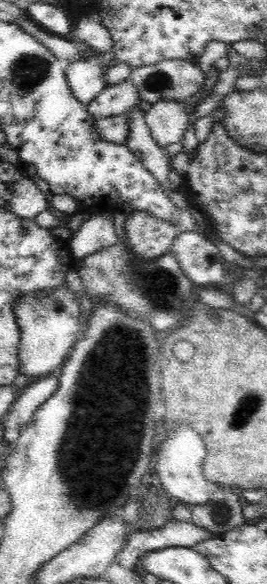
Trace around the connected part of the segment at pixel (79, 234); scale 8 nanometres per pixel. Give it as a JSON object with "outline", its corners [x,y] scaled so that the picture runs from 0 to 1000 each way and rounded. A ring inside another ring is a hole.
{"outline":[[[412,360],[375,361],[315,377],[251,413],[266,438],[292,445],[442,414],[449,409],[427,396],[427,372]]]}

